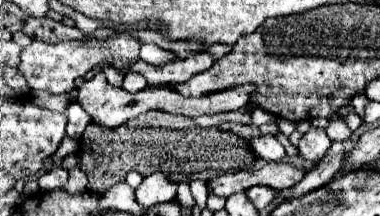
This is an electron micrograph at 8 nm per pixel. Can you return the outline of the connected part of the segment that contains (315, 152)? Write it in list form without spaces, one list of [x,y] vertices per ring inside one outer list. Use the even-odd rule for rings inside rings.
[[[310,128],[302,138],[300,138],[300,144],[298,144],[298,150],[300,154],[308,160],[308,162],[318,162],[326,150],[330,148],[330,138],[326,134],[324,128]]]

